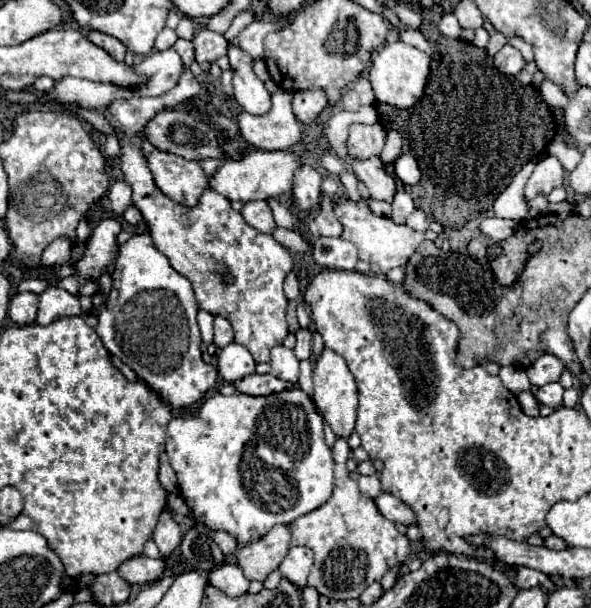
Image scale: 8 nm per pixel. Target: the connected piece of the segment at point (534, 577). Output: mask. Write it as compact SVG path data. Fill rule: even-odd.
M518 566L514 568L514 574L516 574L516 586L518 588L546 588L546 592L552 592L556 588L556 584L540 570L532 570L532 568L526 568L526 566Z

